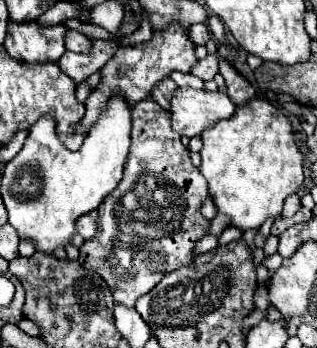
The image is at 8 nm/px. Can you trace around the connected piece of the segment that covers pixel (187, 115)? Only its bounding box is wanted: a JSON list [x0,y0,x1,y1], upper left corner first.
[171,88,235,136]

